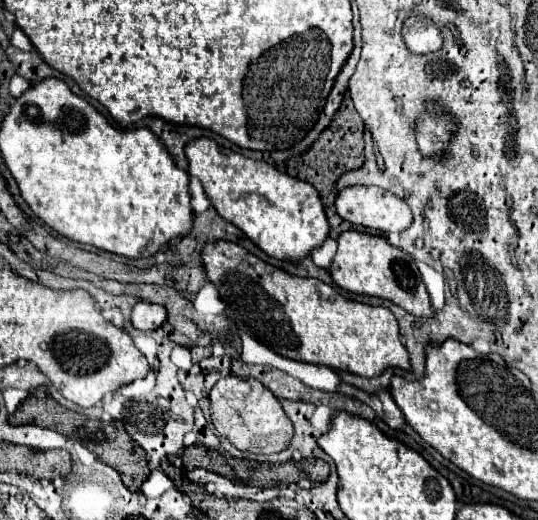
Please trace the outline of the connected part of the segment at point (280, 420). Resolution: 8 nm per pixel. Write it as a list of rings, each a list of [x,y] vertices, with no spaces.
[[[224,377],[210,391],[210,417],[218,435],[226,437],[236,449],[250,453],[278,453],[290,447],[294,429],[280,401],[258,381]]]

